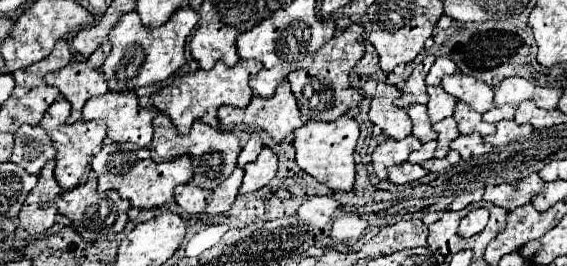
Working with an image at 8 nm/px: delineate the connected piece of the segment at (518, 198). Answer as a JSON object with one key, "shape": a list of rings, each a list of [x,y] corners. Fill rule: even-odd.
{"shape":[[[533,173],[533,175],[529,175],[521,181],[501,183],[501,185],[487,185],[483,199],[511,211],[515,207],[521,207],[521,205],[529,203],[533,199],[533,195],[543,189],[543,185],[545,185],[545,181],[541,181],[539,175]]]}

